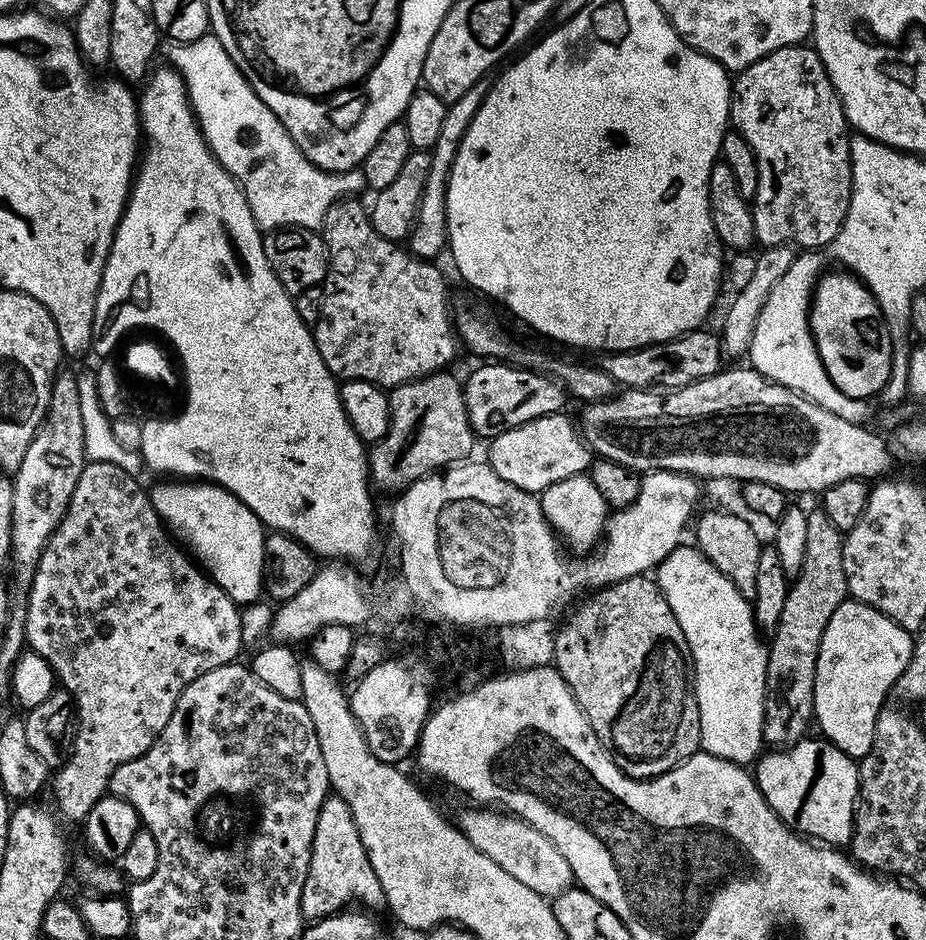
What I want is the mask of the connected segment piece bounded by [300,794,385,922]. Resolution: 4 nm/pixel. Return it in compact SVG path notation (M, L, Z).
M330 794L324 799L318 826L314 834L314 846L310 854L310 870L306 886L302 886L302 914L305 921L315 922L326 916L343 912L357 900L365 909L385 907L382 882L370 866L370 858L362 846L358 826L350 814L350 806L341 796Z

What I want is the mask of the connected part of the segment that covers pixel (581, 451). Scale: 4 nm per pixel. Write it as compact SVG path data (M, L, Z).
M553 414L534 418L514 430L506 430L502 434L491 437L486 463L510 486L518 486L518 490L526 490L539 494L554 486L554 482L562 482L571 476L578 476L589 471L594 459L583 439L568 425L564 414Z

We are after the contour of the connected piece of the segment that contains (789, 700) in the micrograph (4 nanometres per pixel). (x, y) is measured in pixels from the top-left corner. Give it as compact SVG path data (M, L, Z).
M823 510L808 512L806 522L806 558L802 562L800 575L791 581L786 594L786 606L782 610L782 618L778 618L778 626L771 633L767 645L768 665L766 666L766 694L764 695L764 739L772 746L795 744L805 735L804 732L813 723L812 703L814 702L814 670L818 666L818 650L822 646L822 634L826 630L826 622L830 622L830 614L838 610L843 600L849 599L846 586L846 570L842 567L842 550L844 536L836 529L834 522Z

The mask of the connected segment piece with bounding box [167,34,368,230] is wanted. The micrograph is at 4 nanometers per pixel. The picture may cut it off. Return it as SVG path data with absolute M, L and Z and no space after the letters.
M214 34L198 38L185 44L173 43L168 52L167 63L176 69L184 80L188 91L188 101L196 121L200 124L202 134L216 156L216 160L229 172L244 192L246 202L256 219L256 225L261 230L269 228L286 228L299 226L301 228L319 229L326 218L326 210L338 200L355 197L356 192L365 191L368 183L360 168L352 168L349 172L323 172L314 162L310 162L302 154L302 150L290 138L282 122L258 98L258 94L250 86L250 82L238 70L238 66L226 54L226 46Z

